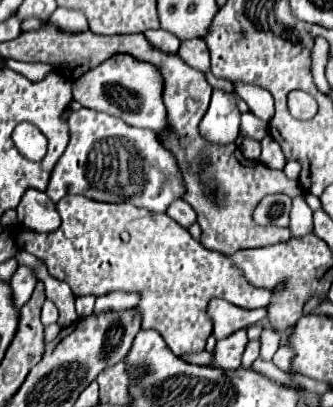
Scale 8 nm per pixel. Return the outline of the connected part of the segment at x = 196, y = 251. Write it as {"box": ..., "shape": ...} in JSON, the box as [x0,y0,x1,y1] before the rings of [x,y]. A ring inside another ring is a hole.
{"box":[16,195,270,355],"shape":[[[72,195],[62,199],[56,207],[62,217],[58,231],[38,235],[20,229],[16,231],[18,247],[42,259],[48,273],[58,281],[66,281],[74,295],[98,297],[112,291],[138,291],[142,295],[138,305],[142,313],[142,329],[156,329],[174,355],[204,351],[206,339],[212,333],[212,319],[206,313],[210,299],[220,297],[242,309],[258,309],[270,303],[270,293],[266,289],[246,283],[244,273],[226,255],[202,247],[200,241],[194,241],[190,233],[182,225],[174,223],[166,213],[152,213],[148,209],[134,207],[132,203],[98,203]]]}

